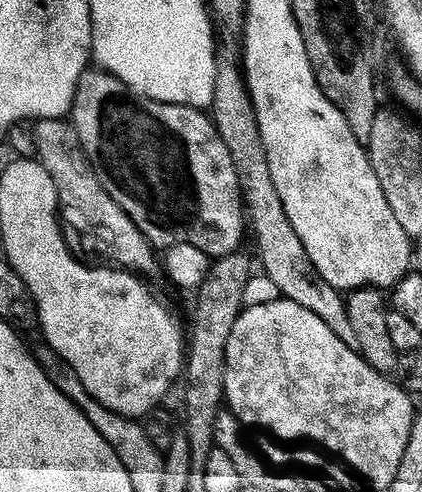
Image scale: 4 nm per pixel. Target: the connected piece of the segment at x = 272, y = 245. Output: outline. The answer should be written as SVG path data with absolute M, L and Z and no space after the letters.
M224 52L217 58L215 94L211 106L211 119L217 133L223 138L236 168L241 198L242 201L245 200L247 206L247 210L245 209L247 220L251 232L253 228L256 235L255 242L262 273L271 278L284 299L297 302L304 309L311 310L313 314L323 319L323 322L327 322L328 329L332 333L341 340L348 341L351 336L351 322L347 317L344 297L337 288L331 286L314 270L313 263L307 258L307 252L303 249L299 236L295 234L286 211L283 210L283 202L276 193L270 167L267 165L266 152L258 132L248 85L240 67L238 65L236 67L230 56Z

